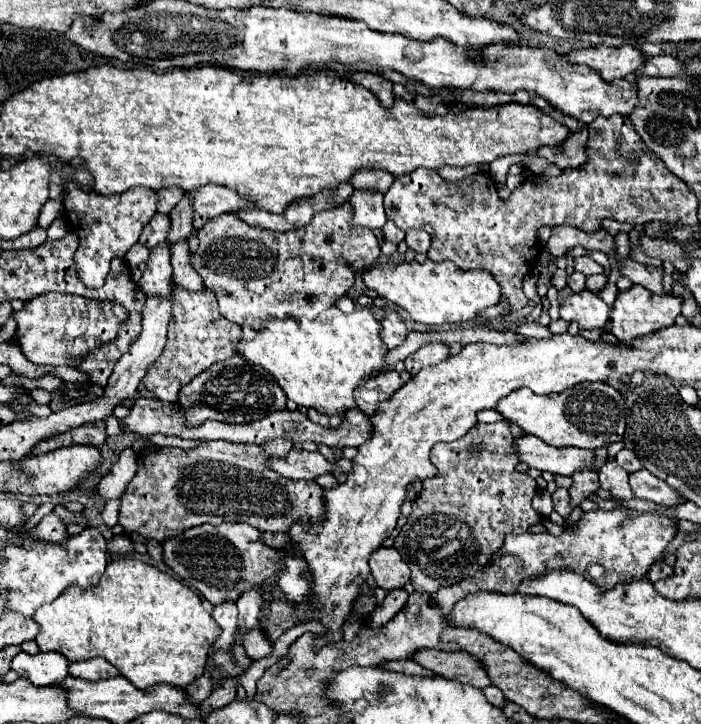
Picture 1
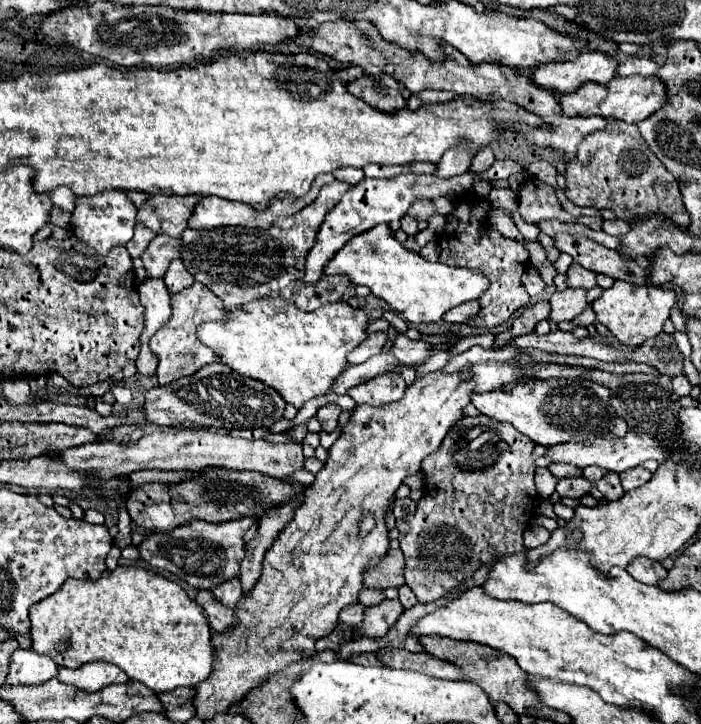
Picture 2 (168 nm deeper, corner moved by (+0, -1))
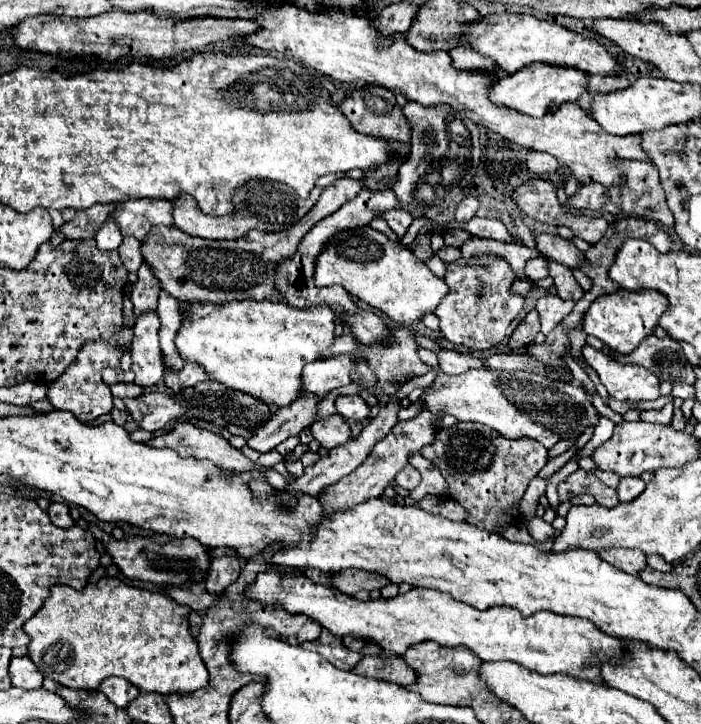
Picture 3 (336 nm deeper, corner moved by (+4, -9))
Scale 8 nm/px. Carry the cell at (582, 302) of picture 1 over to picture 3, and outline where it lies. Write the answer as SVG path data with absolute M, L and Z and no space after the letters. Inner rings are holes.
M544 295L536 301L536 311L540 313L540 323L542 323L542 333L548 335L570 311L574 309L572 301L564 301L558 295Z

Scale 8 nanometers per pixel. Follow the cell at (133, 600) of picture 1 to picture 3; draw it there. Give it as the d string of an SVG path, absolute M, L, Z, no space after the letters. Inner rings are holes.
M102 577L98 583L88 583L80 591L68 585L54 585L44 605L24 623L24 631L30 635L28 657L44 677L70 689L94 691L106 677L116 675L128 679L140 691L190 695L208 685L208 671L198 653L196 639L190 635L188 613L188 605L180 605L162 593L130 587L116 577Z

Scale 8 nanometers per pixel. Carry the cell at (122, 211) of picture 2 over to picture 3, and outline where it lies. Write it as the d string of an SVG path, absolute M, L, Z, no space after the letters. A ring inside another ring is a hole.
M106 219L106 223L100 227L100 231L96 233L96 243L98 243L98 249L116 249L120 247L122 243L122 235L120 235L120 229L116 227L114 219Z

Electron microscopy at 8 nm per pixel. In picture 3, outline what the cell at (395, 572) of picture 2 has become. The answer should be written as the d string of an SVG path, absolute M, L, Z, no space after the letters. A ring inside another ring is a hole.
M340 571L340 573L334 573L334 577L330 579L332 579L332 585L346 595L354 595L360 589L372 591L388 585L388 579L384 579L382 575L372 575L368 571Z

